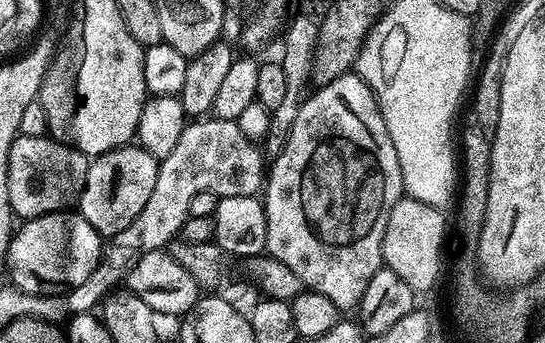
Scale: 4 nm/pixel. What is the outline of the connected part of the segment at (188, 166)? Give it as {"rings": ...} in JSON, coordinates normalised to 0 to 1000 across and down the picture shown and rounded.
{"rings":[[[367,344],[343,359],[321,434],[292,475],[284,551],[270,598],[228,671],[200,691],[182,770],[217,770],[217,805],[229,816],[264,741],[295,732],[332,679],[360,566],[385,560],[404,577],[464,571],[483,551],[486,525],[483,440],[448,399],[435,353]]]}

